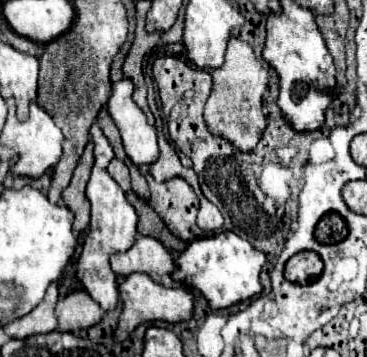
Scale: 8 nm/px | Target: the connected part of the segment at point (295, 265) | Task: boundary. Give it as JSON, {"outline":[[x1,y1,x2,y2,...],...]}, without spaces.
{"outline":[[304,250,294,254,288,262,286,262,286,270,284,276,290,282,298,282,298,284,308,284,310,280,316,280,322,274,322,258,312,252,312,250]]}

